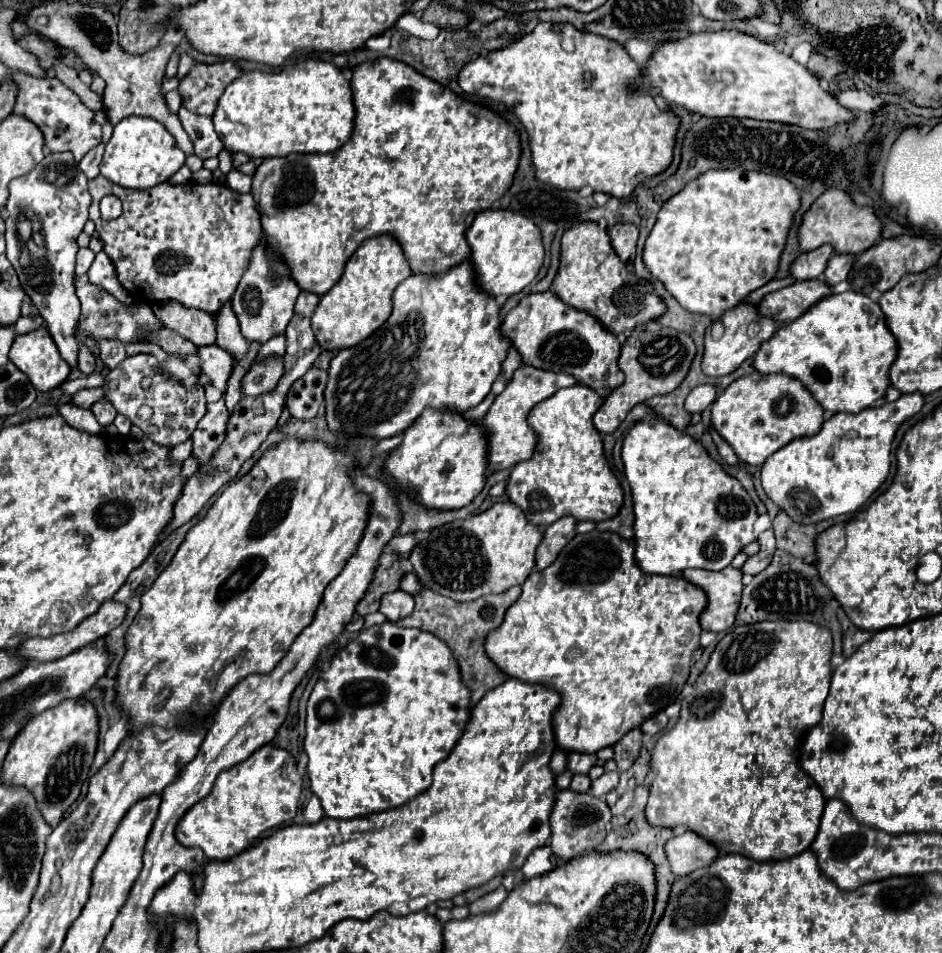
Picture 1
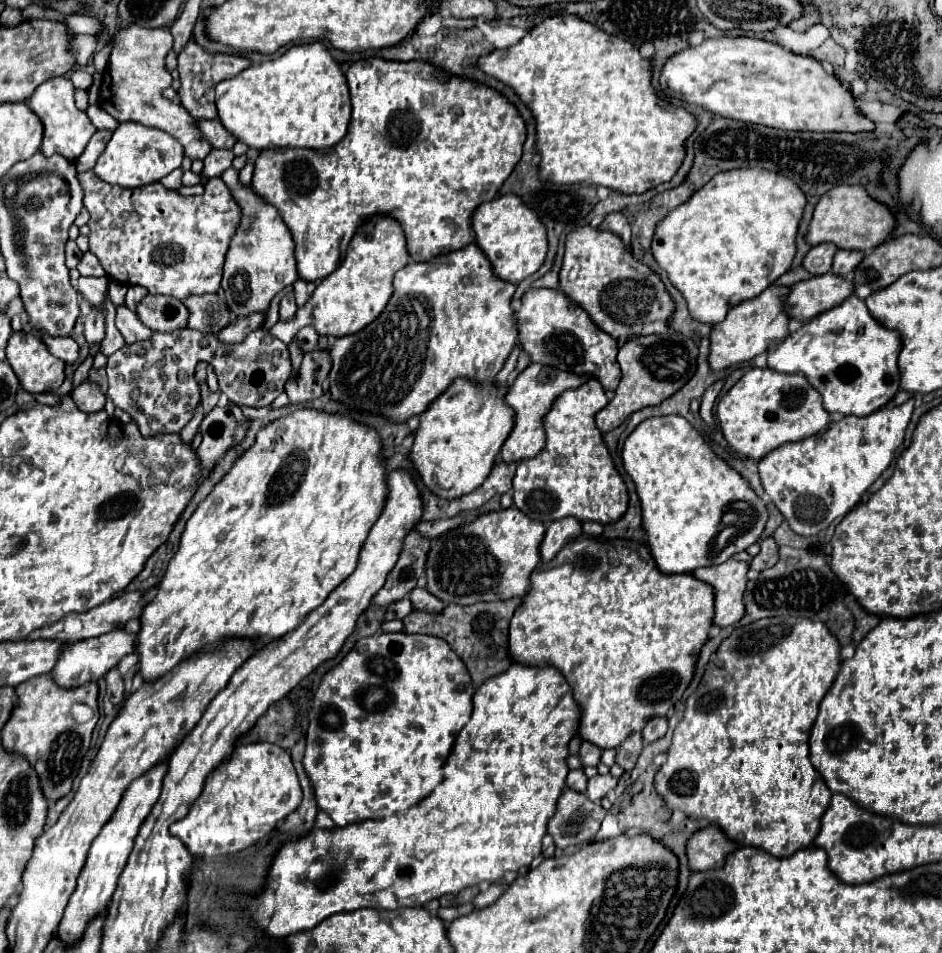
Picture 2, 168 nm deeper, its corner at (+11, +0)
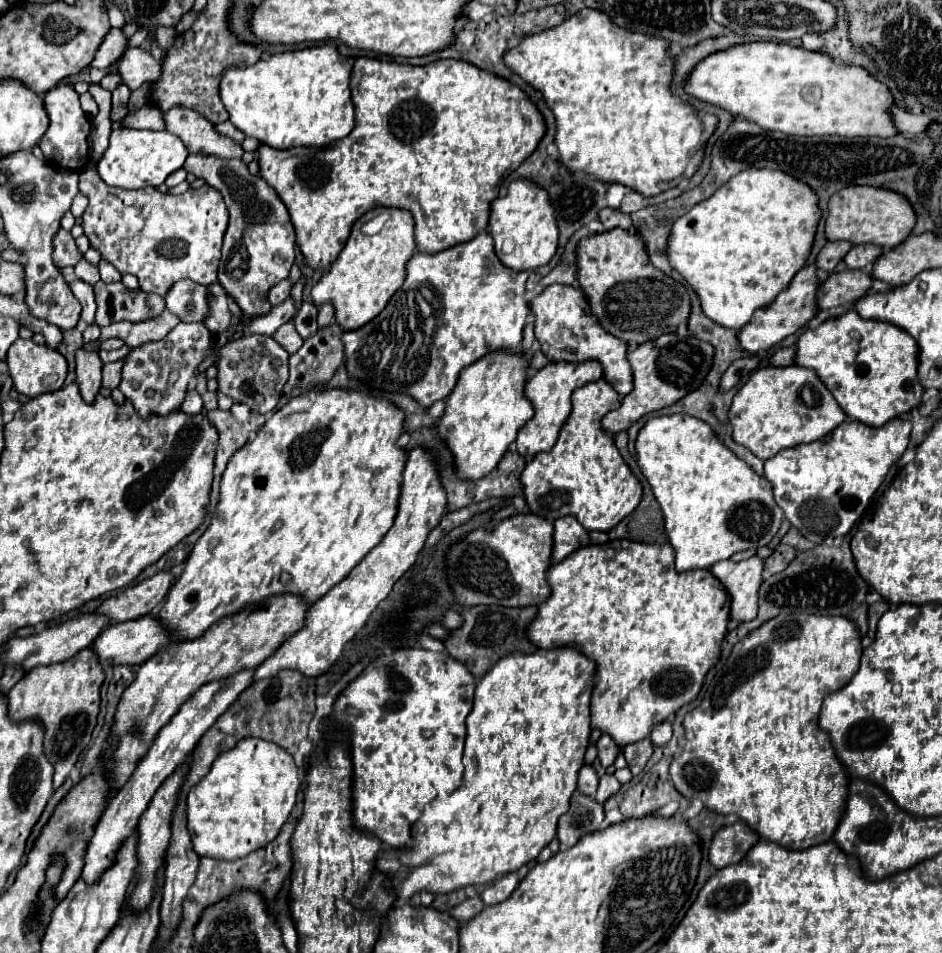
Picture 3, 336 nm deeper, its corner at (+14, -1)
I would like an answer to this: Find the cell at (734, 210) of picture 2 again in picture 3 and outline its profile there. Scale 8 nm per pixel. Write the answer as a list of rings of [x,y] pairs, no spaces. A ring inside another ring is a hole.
[[[750,168],[676,220],[668,258],[696,290],[704,314],[720,326],[740,330],[806,264],[820,216],[818,196],[810,186],[780,170]]]

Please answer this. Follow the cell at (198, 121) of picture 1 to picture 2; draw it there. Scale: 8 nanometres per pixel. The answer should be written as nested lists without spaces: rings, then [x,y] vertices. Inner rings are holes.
[[[199,119],[195,121],[199,133],[203,135],[203,139],[215,147],[215,149],[233,149],[235,139],[223,129],[223,125],[217,119]]]

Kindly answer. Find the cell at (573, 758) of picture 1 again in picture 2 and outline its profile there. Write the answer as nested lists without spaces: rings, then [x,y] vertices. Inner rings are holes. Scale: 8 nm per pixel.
[[[581,743],[579,747],[579,759],[581,759],[581,765],[583,767],[597,767],[599,765],[599,757],[601,757],[601,749],[591,745],[591,743]]]

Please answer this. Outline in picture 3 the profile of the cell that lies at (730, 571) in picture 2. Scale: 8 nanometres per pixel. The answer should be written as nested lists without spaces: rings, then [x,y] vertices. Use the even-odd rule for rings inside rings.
[[[752,556],[742,562],[718,562],[710,568],[710,572],[726,584],[732,596],[732,612],[734,620],[752,620],[758,614],[758,590],[762,584],[764,560]]]

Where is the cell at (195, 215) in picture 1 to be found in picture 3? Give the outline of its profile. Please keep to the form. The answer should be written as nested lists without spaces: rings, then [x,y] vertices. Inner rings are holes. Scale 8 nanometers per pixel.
[[[88,164],[80,172],[80,192],[84,192],[90,200],[88,208],[84,210],[82,228],[84,234],[90,240],[90,246],[94,246],[104,260],[114,264],[120,274],[130,272],[138,276],[140,288],[144,292],[154,292],[160,296],[166,296],[170,286],[178,280],[190,278],[196,284],[208,286],[216,280],[216,270],[220,262],[220,248],[222,238],[228,226],[228,210],[224,206],[222,194],[210,186],[202,186],[198,190],[188,188],[180,196],[162,194],[156,188],[146,190],[118,190],[112,186],[106,186],[102,182],[100,174],[96,172],[96,166]]]

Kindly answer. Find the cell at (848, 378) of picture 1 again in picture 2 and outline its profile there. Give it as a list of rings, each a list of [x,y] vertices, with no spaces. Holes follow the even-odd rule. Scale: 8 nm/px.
[[[849,295],[841,305],[809,319],[795,333],[789,333],[785,341],[781,343],[773,341],[767,349],[767,367],[779,373],[803,373],[809,385],[821,393],[823,409],[827,413],[865,417],[877,411],[879,407],[887,405],[899,391],[899,369],[897,369],[899,351],[901,351],[899,333],[879,325],[871,317],[865,301],[861,301],[857,295]]]

